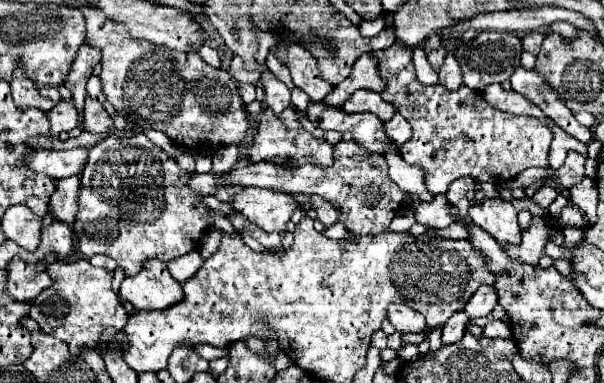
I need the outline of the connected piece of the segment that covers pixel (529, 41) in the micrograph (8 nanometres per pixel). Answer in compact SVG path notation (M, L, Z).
M528 32L528 34L522 38L522 46L524 46L526 52L538 54L542 40L544 40L544 34L540 34L540 32Z

